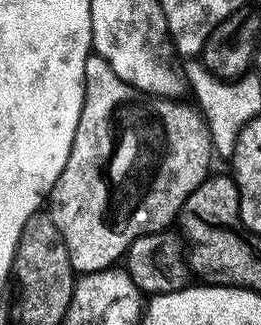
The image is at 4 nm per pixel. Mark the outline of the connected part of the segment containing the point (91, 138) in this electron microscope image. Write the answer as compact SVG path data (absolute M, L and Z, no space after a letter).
M91 54L88 62L84 62L84 78L86 79L84 106L80 110L76 138L72 138L72 150L68 154L68 162L64 162L64 170L48 197L48 215L52 218L52 222L56 222L56 230L60 230L60 234L68 246L68 254L74 271L78 274L99 272L105 268L115 267L125 257L127 250L130 249L130 244L136 242L136 238L169 229L169 224L173 220L175 223L179 219L184 202L188 202L188 198L196 190L196 186L200 186L206 181L206 177L211 175L210 160L215 159L214 146L210 141L210 130L206 118L193 103L185 104L185 99L182 98L156 96L128 86L128 82L116 78L112 66L108 62L104 62L104 58L100 58L97 54Z

